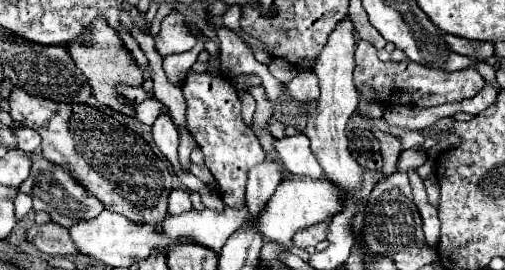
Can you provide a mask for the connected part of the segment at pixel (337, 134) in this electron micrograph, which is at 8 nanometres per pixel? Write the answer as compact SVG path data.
M343 19L337 23L335 31L329 35L327 45L323 47L317 65L315 65L315 75L321 81L321 97L317 99L315 111L309 115L307 125L305 125L305 135L311 141L311 151L317 157L317 161L323 167L323 173L335 181L347 195L349 199L355 195L355 191L361 187L363 173L365 169L351 157L347 149L347 137L345 137L345 125L349 117L353 115L355 107L359 105L359 95L353 83L353 69L355 69L355 35L353 35L353 23L349 19Z

